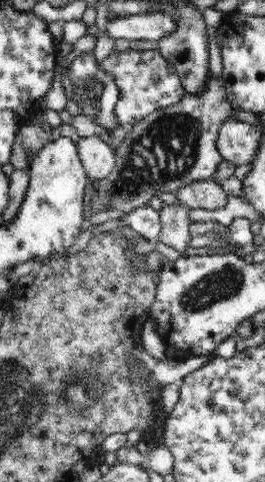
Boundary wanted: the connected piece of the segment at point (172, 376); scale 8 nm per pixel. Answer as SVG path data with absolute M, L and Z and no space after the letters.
M142 347L136 348L133 352L135 359L138 359L144 364L158 381L161 386L170 383L177 383L179 386L182 384L183 378L190 372L206 365L213 359L211 355L201 355L186 358L185 360L176 360L174 358L165 359L164 361L158 360L147 353Z

